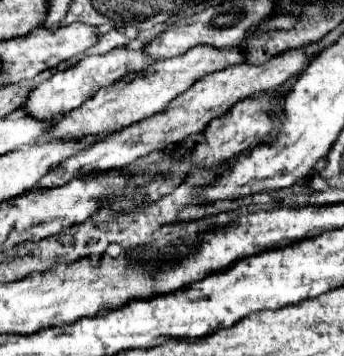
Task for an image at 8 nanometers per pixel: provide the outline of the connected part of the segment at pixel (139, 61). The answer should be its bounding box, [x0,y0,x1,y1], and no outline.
[21,47,151,121]

